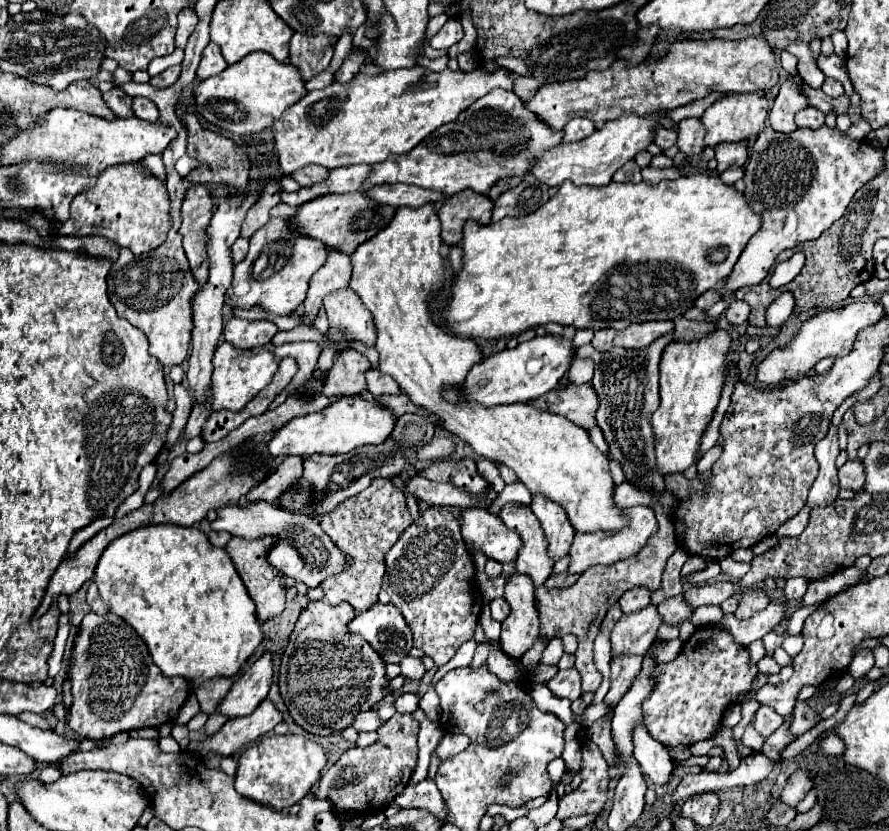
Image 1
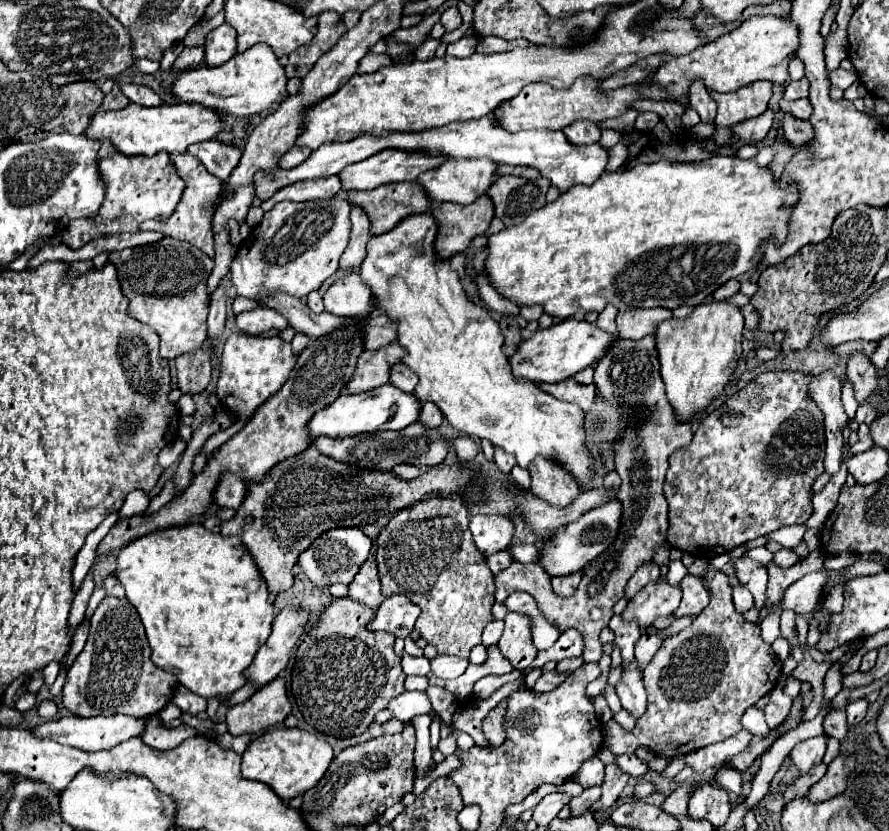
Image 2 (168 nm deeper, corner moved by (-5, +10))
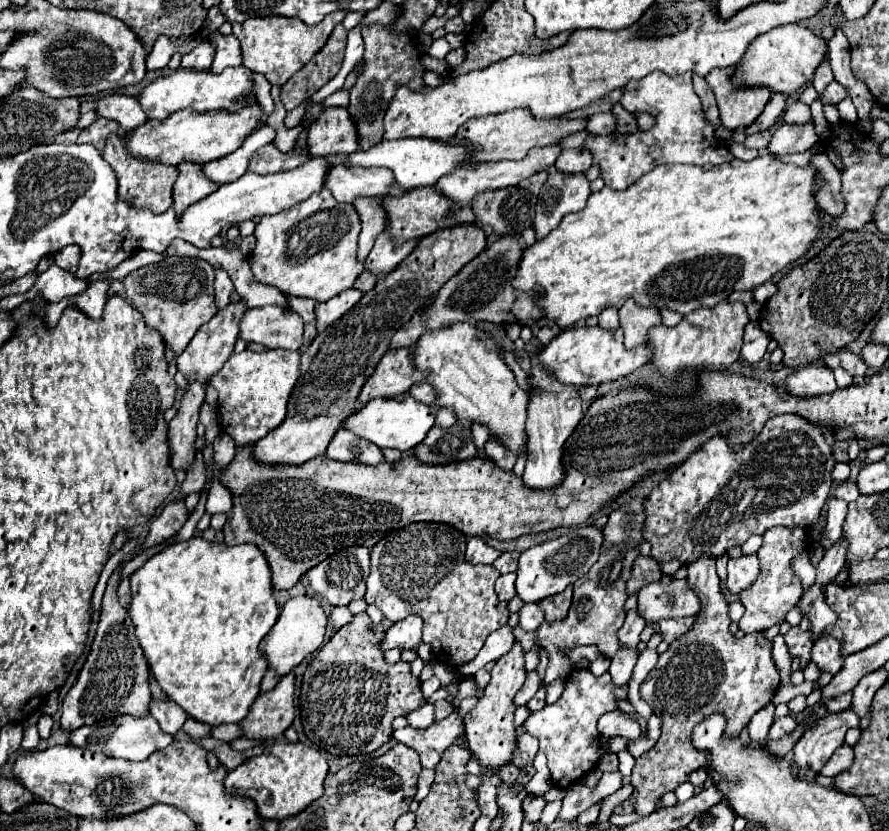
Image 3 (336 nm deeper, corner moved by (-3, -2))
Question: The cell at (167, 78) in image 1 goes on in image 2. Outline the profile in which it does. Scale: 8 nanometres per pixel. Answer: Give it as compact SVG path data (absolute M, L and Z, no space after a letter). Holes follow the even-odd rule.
M186 46L182 54L176 58L174 68L176 70L186 70L192 64L200 64L204 60L204 46Z

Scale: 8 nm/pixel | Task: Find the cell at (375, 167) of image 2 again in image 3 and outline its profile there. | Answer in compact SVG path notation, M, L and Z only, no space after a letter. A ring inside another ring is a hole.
M344 154L330 156L334 164L326 176L326 188L338 202L352 204L356 198L386 198L394 184L394 174L386 168L354 168L342 158Z

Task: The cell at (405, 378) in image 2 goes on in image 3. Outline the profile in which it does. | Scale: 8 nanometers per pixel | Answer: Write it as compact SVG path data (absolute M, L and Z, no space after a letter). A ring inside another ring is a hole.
M422 380L422 382L414 384L414 386L408 390L408 394L410 394L412 398L416 398L418 402L428 404L428 406L432 406L432 404L434 404L434 400L436 400L436 392L434 392L434 388L432 388L426 380Z

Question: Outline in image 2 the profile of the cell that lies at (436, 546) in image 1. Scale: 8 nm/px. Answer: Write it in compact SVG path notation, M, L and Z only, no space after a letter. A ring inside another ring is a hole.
M458 496L450 498L426 498L414 506L400 510L390 522L380 530L376 538L376 564L382 584L382 594L394 596L404 594L412 604L420 606L422 614L416 620L416 630L424 636L428 644L434 644L438 654L454 654L468 658L470 650L482 642L482 630L488 622L494 620L494 574L486 564L486 556L478 552L468 530L468 510Z

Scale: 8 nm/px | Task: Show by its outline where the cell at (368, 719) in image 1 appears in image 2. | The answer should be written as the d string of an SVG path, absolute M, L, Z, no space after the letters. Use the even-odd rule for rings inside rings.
M404 692L390 702L388 710L394 714L394 718L404 722L410 722L418 714L432 714L432 706L426 692Z

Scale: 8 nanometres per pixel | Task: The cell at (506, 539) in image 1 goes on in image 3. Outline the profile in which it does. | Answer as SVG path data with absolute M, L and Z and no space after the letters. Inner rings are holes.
M474 536L468 540L468 548L466 548L466 560L470 564L492 564L496 558L500 556L500 552L492 546L488 546L482 538Z

